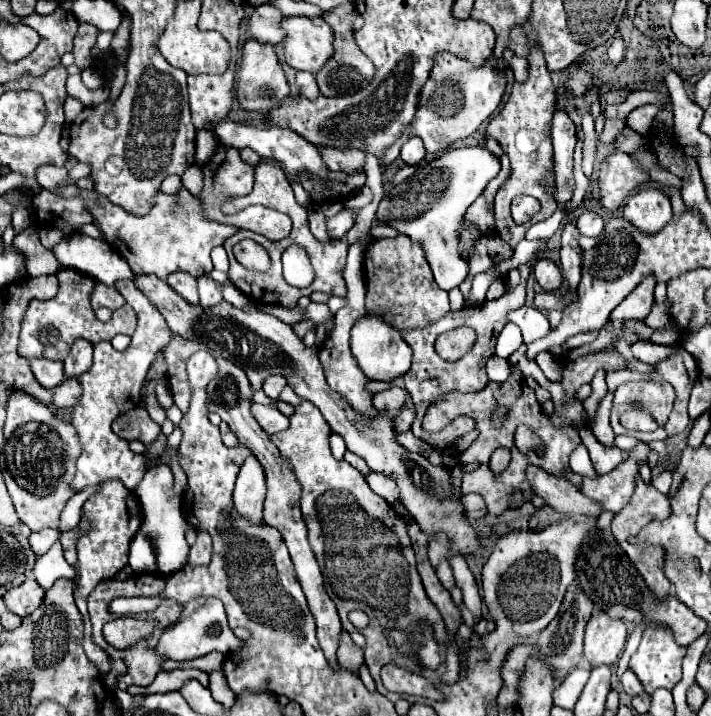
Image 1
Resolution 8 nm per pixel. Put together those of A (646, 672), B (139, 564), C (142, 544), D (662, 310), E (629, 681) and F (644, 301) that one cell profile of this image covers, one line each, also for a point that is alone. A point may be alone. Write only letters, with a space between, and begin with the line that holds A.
A
B C
D
E
F

